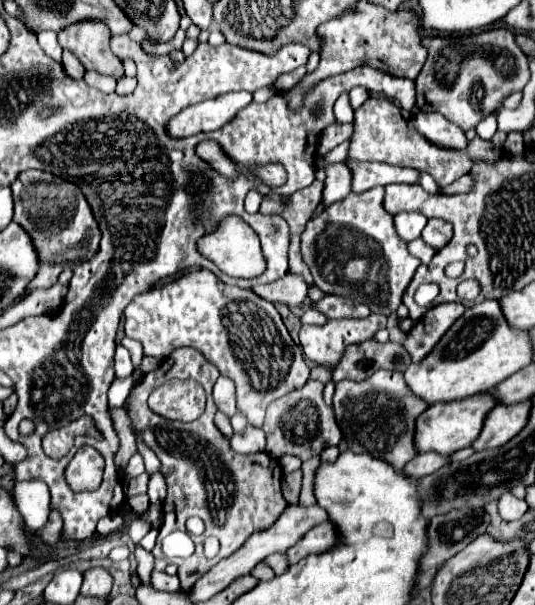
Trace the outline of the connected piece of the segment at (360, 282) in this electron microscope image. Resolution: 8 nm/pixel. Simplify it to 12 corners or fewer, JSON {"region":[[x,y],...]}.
{"region":[[325,165],[301,253],[327,295],[391,315],[437,251],[407,241],[383,187]]}

